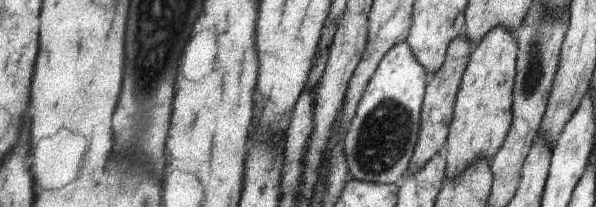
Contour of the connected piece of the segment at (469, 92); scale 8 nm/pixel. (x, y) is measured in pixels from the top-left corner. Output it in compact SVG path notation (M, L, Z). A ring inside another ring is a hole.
M503 28L489 30L484 40L471 49L463 80L456 94L448 141L445 142L447 168L444 180L459 178L475 161L490 160L508 134L511 124L512 86L517 45L513 34Z

